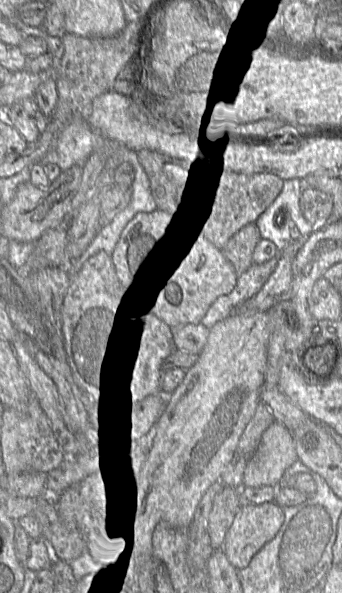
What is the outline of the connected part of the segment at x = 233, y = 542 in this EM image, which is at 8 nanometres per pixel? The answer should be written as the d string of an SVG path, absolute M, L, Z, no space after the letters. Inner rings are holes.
M275 502L242 505L225 534L221 550L233 567L243 569L275 537L283 521L282 507Z

